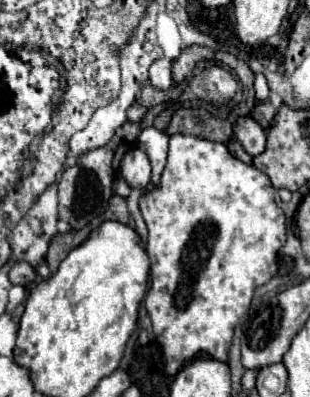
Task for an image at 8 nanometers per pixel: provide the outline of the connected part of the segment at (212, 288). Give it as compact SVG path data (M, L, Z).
M172 135L162 183L156 189L144 191L140 209L150 233L146 251L152 265L152 287L144 297L144 305L164 351L166 375L176 375L182 365L204 355L228 361L234 327L248 313L254 289L276 275L278 249L286 241L286 219L274 201L270 179L230 155L224 143Z

